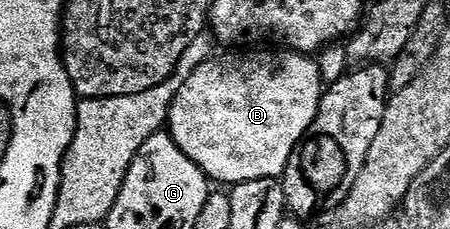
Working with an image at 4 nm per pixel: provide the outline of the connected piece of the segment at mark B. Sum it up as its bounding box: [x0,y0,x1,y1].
[166,49,325,185]

